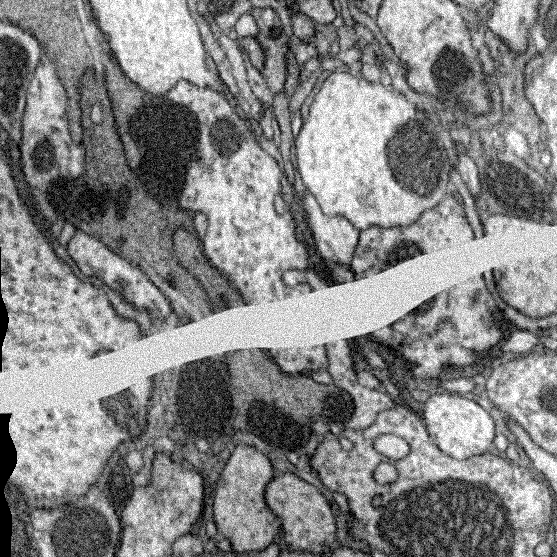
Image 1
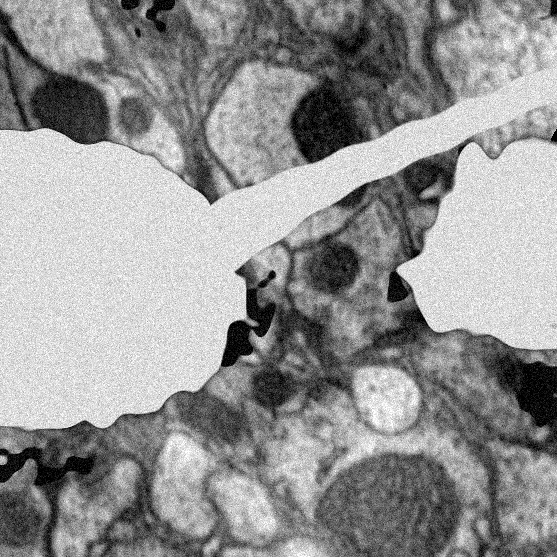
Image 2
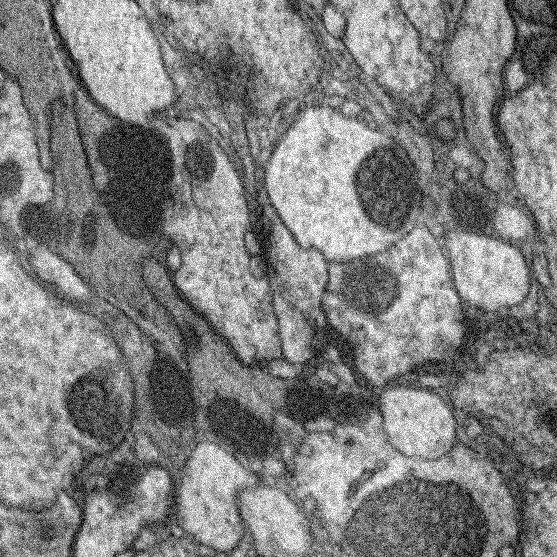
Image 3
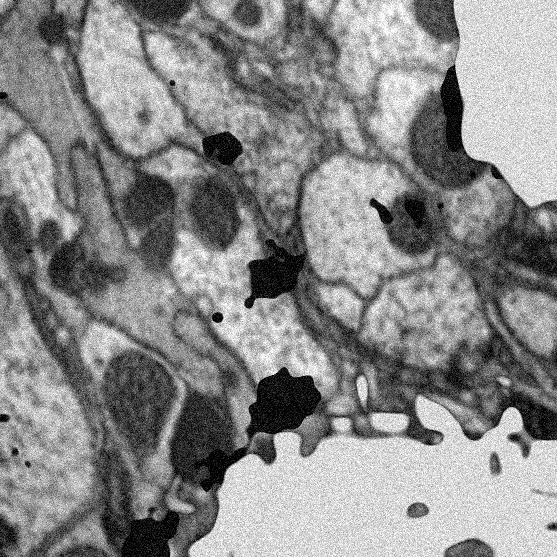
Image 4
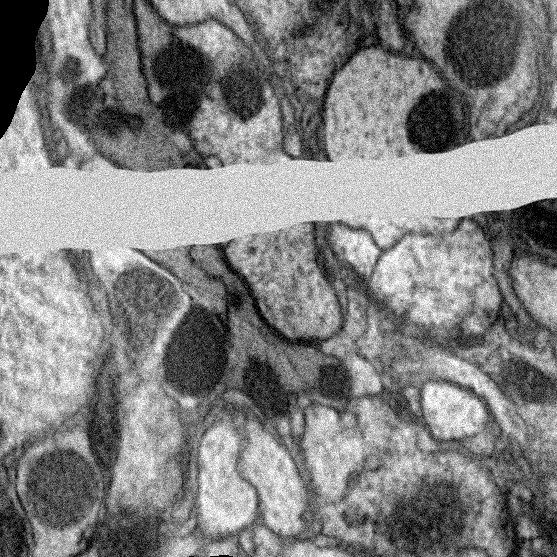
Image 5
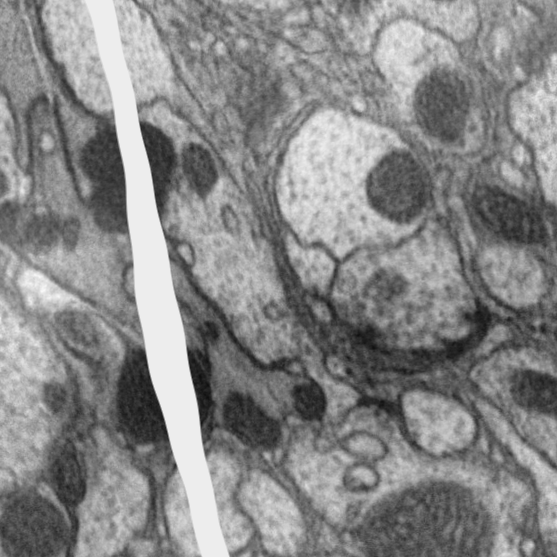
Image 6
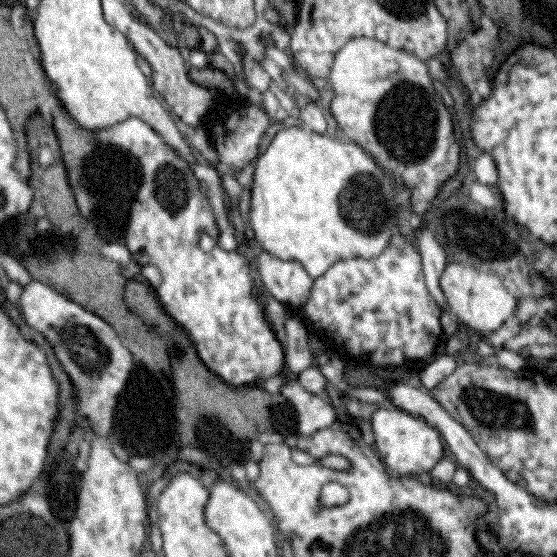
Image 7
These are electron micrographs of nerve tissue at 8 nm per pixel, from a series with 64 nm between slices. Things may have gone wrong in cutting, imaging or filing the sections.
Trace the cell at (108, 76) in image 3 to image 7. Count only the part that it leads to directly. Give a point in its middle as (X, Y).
(94, 71)

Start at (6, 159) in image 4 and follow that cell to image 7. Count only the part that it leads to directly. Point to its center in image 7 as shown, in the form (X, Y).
(0, 192)

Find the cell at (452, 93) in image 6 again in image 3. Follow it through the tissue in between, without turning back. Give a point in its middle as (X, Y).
(385, 43)

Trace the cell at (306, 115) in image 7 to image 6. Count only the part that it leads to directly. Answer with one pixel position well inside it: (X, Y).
(357, 101)

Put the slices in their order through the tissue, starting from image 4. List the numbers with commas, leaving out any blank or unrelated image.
4, 5, 7, 6, 1, 2, 3

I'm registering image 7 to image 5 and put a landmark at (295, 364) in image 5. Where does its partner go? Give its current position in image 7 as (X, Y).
(244, 409)

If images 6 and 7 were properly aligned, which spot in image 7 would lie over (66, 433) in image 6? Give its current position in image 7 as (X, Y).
(63, 449)

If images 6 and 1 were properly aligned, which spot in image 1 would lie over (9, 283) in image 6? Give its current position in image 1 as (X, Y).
(63, 253)

